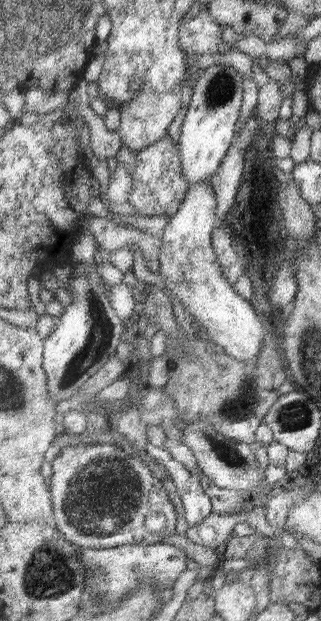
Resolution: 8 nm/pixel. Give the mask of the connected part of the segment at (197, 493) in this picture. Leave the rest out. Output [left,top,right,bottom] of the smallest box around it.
[147,445,211,527]

